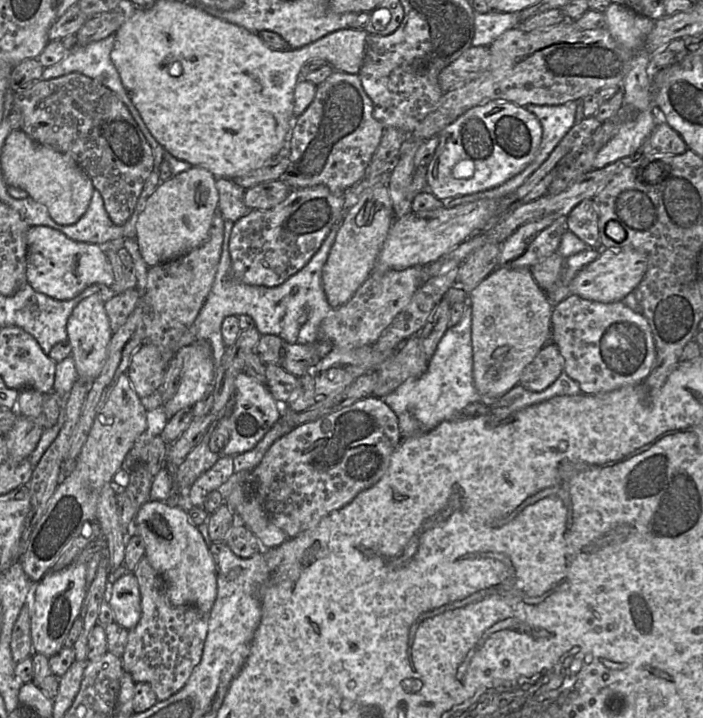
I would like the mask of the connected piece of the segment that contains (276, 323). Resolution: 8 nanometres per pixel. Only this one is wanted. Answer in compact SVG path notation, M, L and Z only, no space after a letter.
M340 219L331 228L327 238L310 261L284 283L275 287L248 285L234 278L229 254L229 240L234 223L225 220L224 240L214 283L194 323L196 339L206 341L211 348L215 369L220 364L226 349L221 328L224 319L228 316L248 315L254 319L256 328L261 335L276 335L289 344L306 340L312 344L321 339L321 322L333 310L327 302L322 287L322 269L342 225L342 220Z

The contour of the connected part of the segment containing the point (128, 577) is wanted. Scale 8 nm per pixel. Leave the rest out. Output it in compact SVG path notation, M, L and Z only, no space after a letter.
M128 572L118 578L111 586L109 604L112 607L115 622L130 630L141 618L141 593L134 572Z

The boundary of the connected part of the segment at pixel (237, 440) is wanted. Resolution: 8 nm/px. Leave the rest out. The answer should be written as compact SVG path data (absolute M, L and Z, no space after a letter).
M244 371L235 378L235 398L235 406L229 417L229 434L223 456L235 456L253 449L280 420L285 411L283 406L274 399L265 383Z

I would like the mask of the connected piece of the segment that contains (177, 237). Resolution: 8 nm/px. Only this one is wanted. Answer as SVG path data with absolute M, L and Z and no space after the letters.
M192 167L160 184L136 225L136 240L147 265L166 263L200 246L208 236L218 205L216 177L205 168Z

